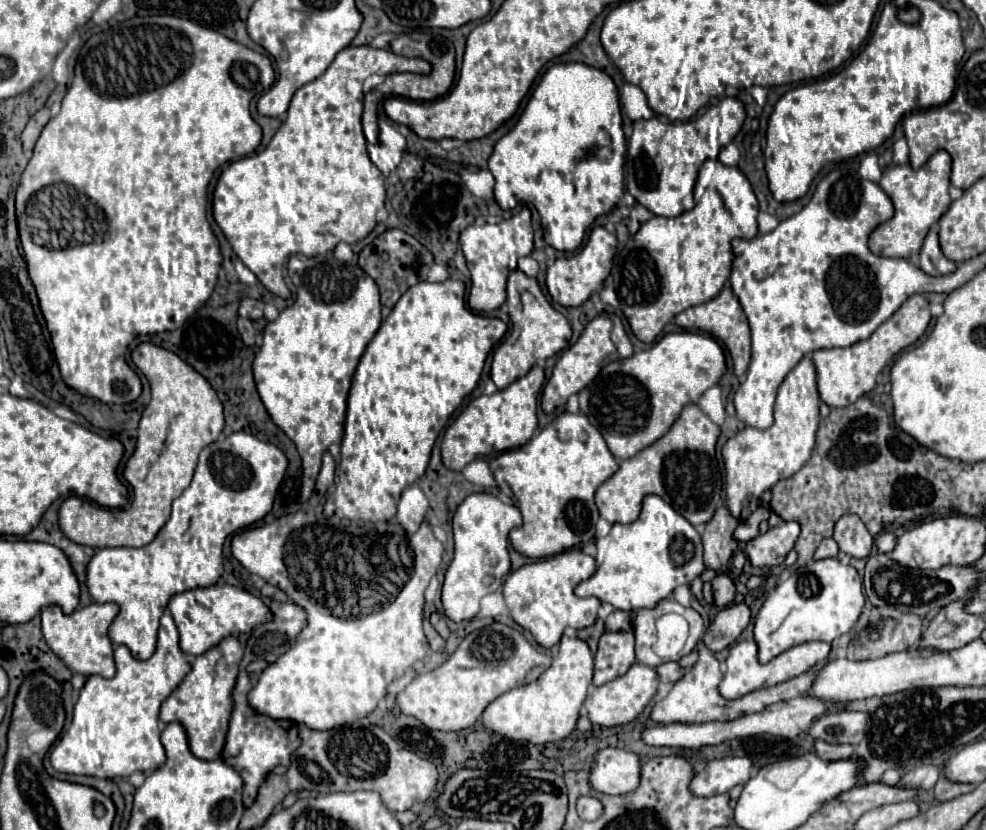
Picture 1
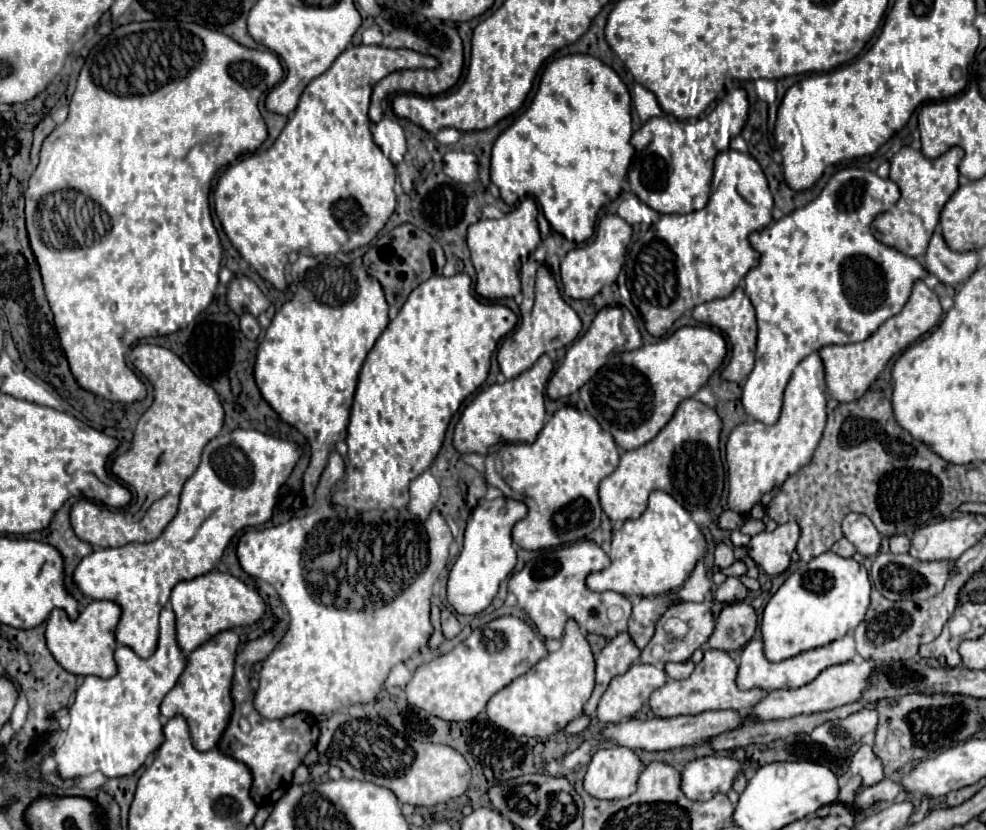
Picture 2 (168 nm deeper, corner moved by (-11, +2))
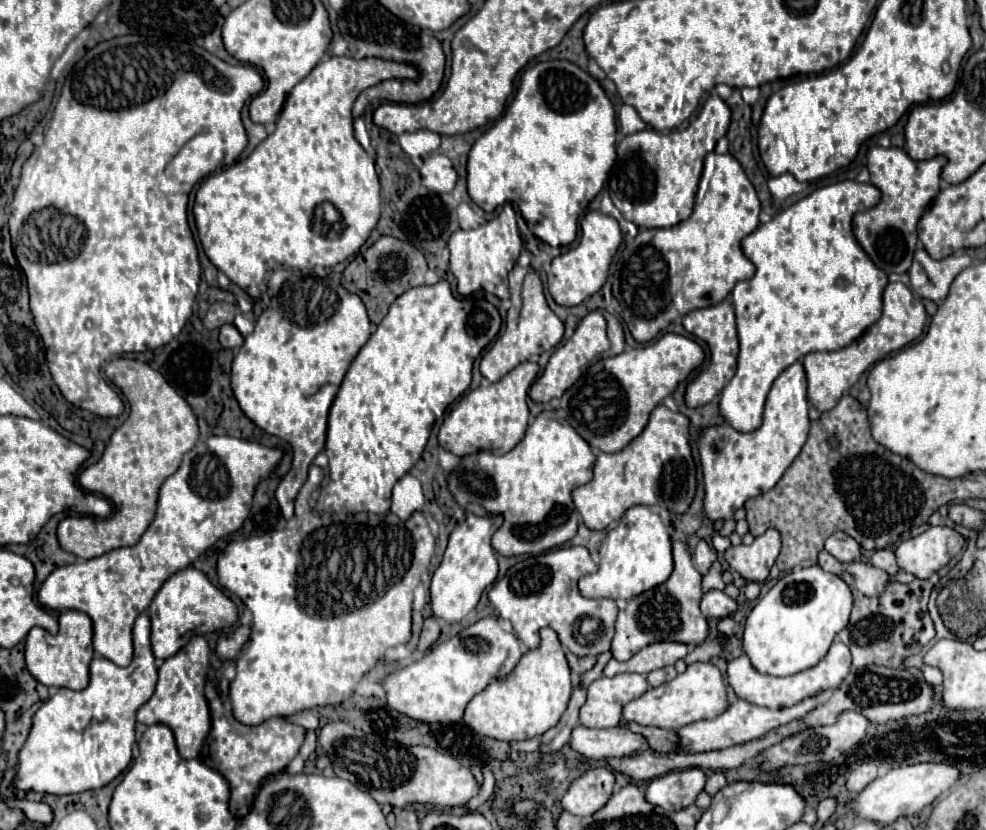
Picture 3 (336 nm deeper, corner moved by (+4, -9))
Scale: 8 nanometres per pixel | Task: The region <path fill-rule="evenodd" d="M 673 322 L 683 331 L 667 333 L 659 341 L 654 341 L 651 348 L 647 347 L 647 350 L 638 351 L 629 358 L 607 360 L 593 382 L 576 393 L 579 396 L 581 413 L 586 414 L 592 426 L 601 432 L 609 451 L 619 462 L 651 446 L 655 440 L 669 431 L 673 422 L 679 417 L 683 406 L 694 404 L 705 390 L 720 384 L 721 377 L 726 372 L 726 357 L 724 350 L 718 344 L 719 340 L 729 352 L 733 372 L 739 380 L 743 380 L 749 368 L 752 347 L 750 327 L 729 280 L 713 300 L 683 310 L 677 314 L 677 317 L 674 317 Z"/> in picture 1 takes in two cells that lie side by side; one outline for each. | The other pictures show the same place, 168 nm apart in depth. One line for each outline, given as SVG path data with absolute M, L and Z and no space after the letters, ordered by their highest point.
M729 280L726 281L720 294L713 300L683 310L683 312L677 314L677 317L674 317L673 322L684 331L700 331L700 333L714 337L717 341L720 340L729 352L735 376L739 380L743 380L751 361L752 340L747 316L745 316L738 298L735 297Z
M700 331L667 333L659 341L654 341L647 350L638 351L629 358L607 360L593 382L576 393L579 396L580 411L601 432L617 461L631 458L666 434L679 417L683 406L694 404L705 390L720 384L721 377L726 372L723 351L714 337Z

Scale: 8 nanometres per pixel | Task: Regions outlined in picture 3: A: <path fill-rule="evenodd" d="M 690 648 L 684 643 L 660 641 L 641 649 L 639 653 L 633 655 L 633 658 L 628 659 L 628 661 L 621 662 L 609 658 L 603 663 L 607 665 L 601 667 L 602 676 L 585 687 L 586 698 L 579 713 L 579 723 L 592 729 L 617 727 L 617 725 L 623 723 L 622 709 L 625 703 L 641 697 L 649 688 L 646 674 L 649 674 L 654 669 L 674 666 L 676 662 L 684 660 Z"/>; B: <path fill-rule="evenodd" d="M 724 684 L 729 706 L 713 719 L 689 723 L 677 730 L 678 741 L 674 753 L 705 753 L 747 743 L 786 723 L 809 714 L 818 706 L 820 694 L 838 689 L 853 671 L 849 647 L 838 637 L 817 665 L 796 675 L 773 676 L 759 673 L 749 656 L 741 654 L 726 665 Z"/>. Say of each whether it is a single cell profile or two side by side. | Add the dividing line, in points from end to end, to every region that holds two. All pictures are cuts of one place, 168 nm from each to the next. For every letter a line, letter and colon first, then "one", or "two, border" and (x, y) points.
A: two, border (645, 674), (627, 671), (610, 677), (602, 676)
B: two, border (725, 676), (729, 686), (738, 696), (773, 709), (791, 706), (810, 696), (819, 696)

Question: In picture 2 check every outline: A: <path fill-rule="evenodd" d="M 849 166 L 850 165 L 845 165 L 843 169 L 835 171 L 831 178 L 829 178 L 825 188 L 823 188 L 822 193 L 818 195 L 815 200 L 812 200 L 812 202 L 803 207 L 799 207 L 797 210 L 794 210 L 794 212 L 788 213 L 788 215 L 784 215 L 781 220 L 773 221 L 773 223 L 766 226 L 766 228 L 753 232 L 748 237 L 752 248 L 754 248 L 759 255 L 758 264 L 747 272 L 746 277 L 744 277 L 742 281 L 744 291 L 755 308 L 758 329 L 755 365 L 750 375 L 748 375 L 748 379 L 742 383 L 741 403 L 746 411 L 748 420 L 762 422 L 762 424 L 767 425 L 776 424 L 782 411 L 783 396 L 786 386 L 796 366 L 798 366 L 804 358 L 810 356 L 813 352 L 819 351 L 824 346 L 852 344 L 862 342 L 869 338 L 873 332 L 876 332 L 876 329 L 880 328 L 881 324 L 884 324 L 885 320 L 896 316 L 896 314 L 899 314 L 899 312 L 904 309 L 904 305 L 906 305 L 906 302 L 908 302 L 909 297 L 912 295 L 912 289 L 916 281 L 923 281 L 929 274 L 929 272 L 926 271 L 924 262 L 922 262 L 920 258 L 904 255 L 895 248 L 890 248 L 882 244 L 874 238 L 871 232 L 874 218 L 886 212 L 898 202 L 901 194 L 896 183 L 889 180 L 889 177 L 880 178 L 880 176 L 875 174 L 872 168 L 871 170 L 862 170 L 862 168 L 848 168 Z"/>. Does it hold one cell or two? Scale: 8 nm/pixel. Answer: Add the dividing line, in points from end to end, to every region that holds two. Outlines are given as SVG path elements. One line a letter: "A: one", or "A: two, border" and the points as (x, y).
A: one

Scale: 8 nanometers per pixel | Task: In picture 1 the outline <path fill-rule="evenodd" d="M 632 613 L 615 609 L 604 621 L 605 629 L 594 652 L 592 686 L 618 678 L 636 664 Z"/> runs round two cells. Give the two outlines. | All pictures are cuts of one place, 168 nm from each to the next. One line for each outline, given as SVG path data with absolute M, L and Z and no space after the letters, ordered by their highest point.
M615 609L614 612L609 614L604 621L606 629L610 631L621 631L621 630L632 630L633 629L633 619L632 613L630 611L623 611Z
M604 629L594 652L592 686L599 687L618 678L636 664L635 637L632 630Z

